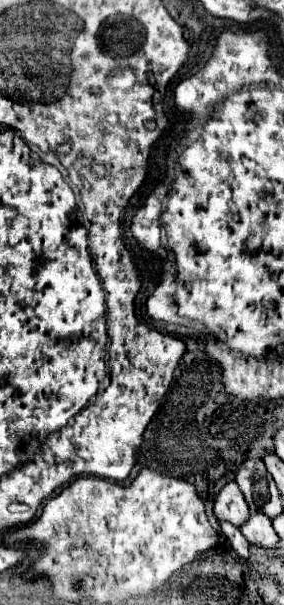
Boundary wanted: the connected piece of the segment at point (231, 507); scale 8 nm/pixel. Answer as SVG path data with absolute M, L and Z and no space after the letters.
M229 481L221 489L221 493L215 497L213 515L219 523L229 521L235 527L241 527L249 519L249 507L247 507L247 503L245 503L235 481Z

